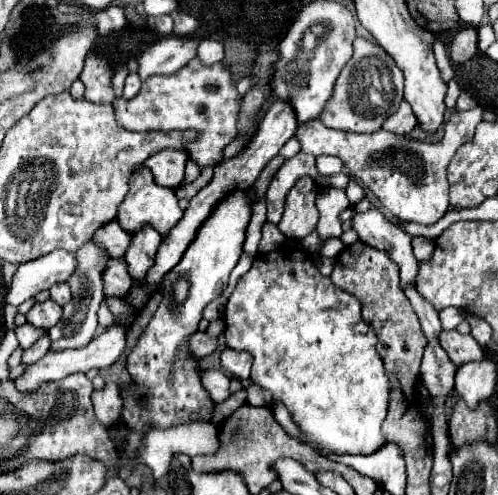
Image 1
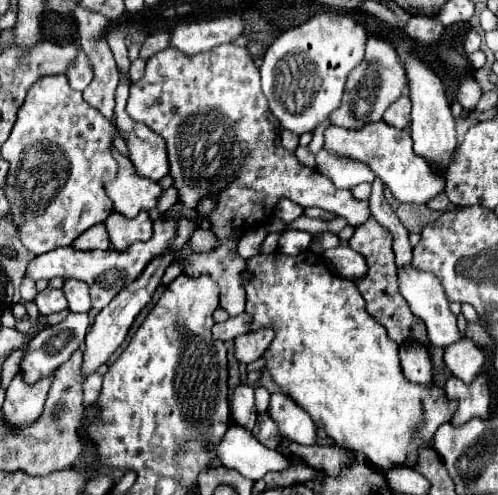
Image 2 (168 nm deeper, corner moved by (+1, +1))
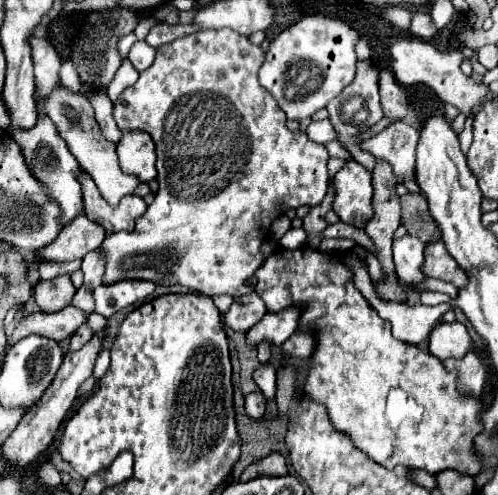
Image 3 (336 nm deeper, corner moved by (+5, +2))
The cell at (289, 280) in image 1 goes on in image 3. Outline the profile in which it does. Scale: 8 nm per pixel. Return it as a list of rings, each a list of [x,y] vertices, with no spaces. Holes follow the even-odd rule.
[[[302,246],[302,248],[296,248],[296,250],[278,250],[274,254],[268,256],[268,260],[258,268],[256,272],[256,278],[258,278],[258,284],[256,284],[256,294],[262,296],[262,300],[266,302],[266,308],[268,312],[280,312],[292,304],[296,306],[304,306],[304,312],[302,312],[302,318],[300,318],[300,326],[312,326],[318,330],[318,346],[316,346],[316,352],[312,354],[312,364],[310,364],[310,370],[306,374],[306,382],[304,382],[304,392],[310,394],[312,400],[324,404],[328,408],[328,414],[330,414],[330,420],[334,424],[336,430],[340,432],[346,432],[352,440],[354,440],[354,446],[360,448],[362,452],[366,452],[370,458],[374,458],[378,464],[386,466],[386,468],[394,468],[394,466],[408,466],[412,470],[426,470],[430,474],[438,474],[442,470],[456,470],[460,474],[468,474],[468,476],[476,476],[480,470],[482,470],[482,460],[480,456],[474,452],[474,436],[478,436],[482,432],[482,402],[478,396],[462,396],[462,392],[458,392],[458,386],[456,386],[456,376],[454,376],[454,370],[448,372],[444,370],[444,364],[442,360],[438,360],[436,356],[430,356],[428,352],[424,352],[420,346],[414,348],[412,344],[402,344],[402,340],[396,340],[392,336],[392,328],[390,328],[390,322],[380,318],[378,312],[374,312],[374,308],[366,302],[366,298],[358,292],[358,288],[354,288],[354,282],[352,282],[352,272],[350,268],[338,258],[338,256],[332,256],[332,254],[326,254],[326,252],[320,252],[320,250],[314,250],[310,246]]]

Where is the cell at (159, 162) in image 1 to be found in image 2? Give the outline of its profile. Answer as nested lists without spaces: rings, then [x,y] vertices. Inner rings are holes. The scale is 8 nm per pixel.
[[[120,73],[120,83],[116,87],[116,107],[114,107],[114,121],[122,135],[126,137],[126,145],[130,151],[130,161],[134,163],[136,171],[142,177],[148,177],[152,181],[160,181],[164,175],[170,173],[170,161],[166,153],[166,141],[148,129],[142,123],[132,121],[124,107],[128,101],[130,81],[126,73]]]

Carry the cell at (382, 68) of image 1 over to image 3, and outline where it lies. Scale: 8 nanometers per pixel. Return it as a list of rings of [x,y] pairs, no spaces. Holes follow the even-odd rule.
[[[366,60],[366,62],[358,62],[358,72],[356,72],[356,78],[354,82],[344,88],[328,106],[328,112],[330,112],[330,122],[336,130],[336,136],[338,136],[338,142],[351,154],[352,158],[356,162],[360,162],[364,168],[372,170],[376,160],[374,156],[369,152],[361,150],[360,147],[354,147],[360,140],[358,136],[366,130],[370,130],[384,114],[382,114],[382,108],[380,108],[380,96],[378,96],[378,68],[374,66],[374,62]]]

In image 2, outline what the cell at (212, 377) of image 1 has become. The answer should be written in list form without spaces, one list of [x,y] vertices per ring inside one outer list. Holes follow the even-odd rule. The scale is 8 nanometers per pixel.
[[[238,385],[230,397],[230,411],[234,423],[246,429],[254,429],[256,425],[256,407],[254,407],[254,389],[250,385]]]

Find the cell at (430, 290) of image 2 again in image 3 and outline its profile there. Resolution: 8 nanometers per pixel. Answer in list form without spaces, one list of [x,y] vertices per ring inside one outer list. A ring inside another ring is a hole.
[[[410,234],[402,236],[400,240],[394,240],[392,252],[394,252],[396,274],[404,286],[424,280],[424,274],[420,270],[424,262],[424,246],[426,244],[420,238],[414,238]]]

